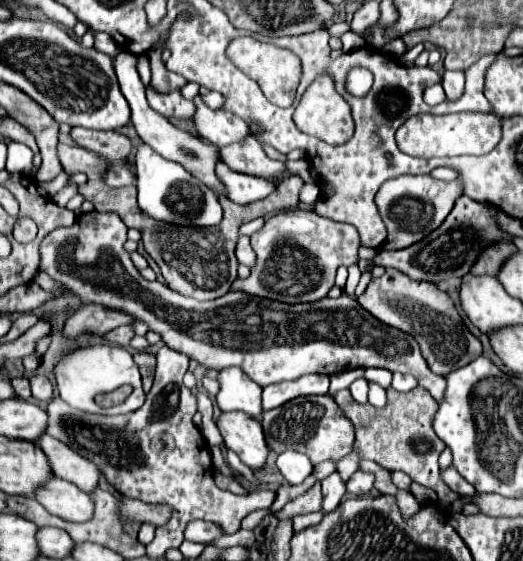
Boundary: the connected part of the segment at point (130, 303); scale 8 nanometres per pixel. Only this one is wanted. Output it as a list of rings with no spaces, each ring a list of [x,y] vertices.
[[[95,210],[89,214],[81,214],[73,226],[57,228],[41,242],[41,270],[47,272],[51,278],[63,282],[65,288],[71,294],[75,294],[81,302],[97,302],[101,306],[109,306],[111,310],[125,310],[125,314],[145,322],[149,330],[161,334],[167,346],[185,352],[189,358],[199,360],[213,370],[239,366],[259,386],[269,386],[273,382],[283,382],[283,380],[297,380],[299,376],[305,374],[333,376],[349,368],[351,370],[385,368],[389,372],[413,374],[419,386],[429,390],[431,396],[437,402],[441,402],[445,392],[445,378],[429,370],[425,358],[421,356],[417,340],[411,334],[405,334],[387,324],[383,324],[381,330],[381,322],[373,318],[367,310],[363,310],[355,298],[341,294],[339,298],[321,298],[311,304],[285,304],[269,298],[255,298],[253,294],[245,294],[239,290],[231,290],[217,300],[199,302],[195,298],[185,298],[173,292],[169,286],[161,282],[149,282],[141,278],[139,270],[131,262],[129,252],[123,250],[125,240],[127,240],[127,230],[119,214],[95,212]]]

